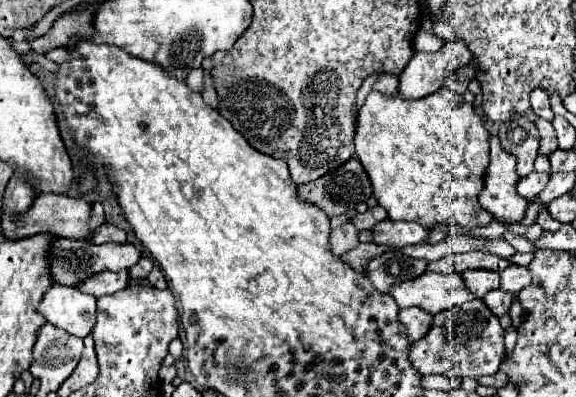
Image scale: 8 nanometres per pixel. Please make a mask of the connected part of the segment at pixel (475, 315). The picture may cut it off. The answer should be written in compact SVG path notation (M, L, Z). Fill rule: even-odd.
M478 298L434 314L428 334L410 348L412 366L420 374L440 374L446 378L458 376L476 380L480 376L496 374L504 356L504 328L500 326L498 316L494 316Z

